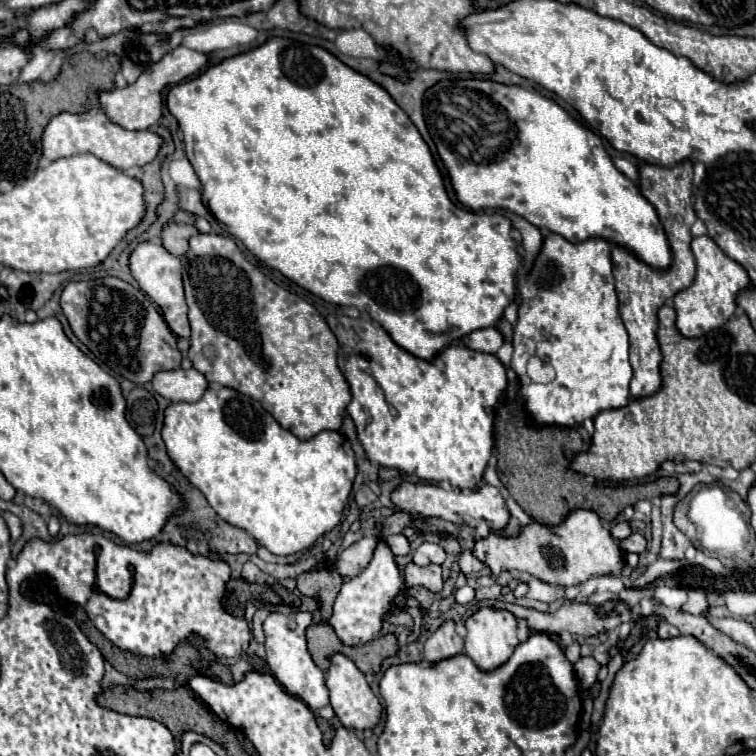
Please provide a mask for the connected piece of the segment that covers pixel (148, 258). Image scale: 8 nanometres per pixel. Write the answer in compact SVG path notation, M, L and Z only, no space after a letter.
M140 243L134 253L130 255L130 271L132 277L140 283L140 289L146 291L160 307L162 317L166 319L168 327L178 337L190 337L188 335L188 305L184 297L184 285L182 285L182 267L180 259L168 253L160 243Z

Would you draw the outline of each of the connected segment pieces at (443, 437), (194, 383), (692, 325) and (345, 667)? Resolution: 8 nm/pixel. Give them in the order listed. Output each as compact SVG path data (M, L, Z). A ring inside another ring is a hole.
M330 315L326 321L340 343L338 367L352 389L348 415L354 419L358 439L368 459L382 467L416 475L428 483L448 481L458 489L476 489L494 453L494 419L500 409L500 399L508 387L506 367L500 359L496 355L452 345L434 361L422 361L396 345L374 321L352 319L346 315Z
M196 369L160 371L152 379L152 389L168 401L196 401L208 389L208 381Z
M694 237L692 239L692 253L696 257L698 273L694 283L680 291L674 297L674 309L676 309L676 327L684 337L700 337L716 327L722 327L734 313L736 313L736 297L738 293L746 291L752 283L746 273L746 269L730 259L716 243L712 237Z
M336 653L330 659L330 669L326 673L326 685L330 689L330 703L332 709L336 713L336 717L340 719L340 723L348 729L356 729L356 731L364 731L364 729L374 729L380 721L382 715L382 707L378 697L372 693L370 685L364 679L364 673L344 655Z

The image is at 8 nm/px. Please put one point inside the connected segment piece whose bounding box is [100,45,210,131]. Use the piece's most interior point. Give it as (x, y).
(138, 106)

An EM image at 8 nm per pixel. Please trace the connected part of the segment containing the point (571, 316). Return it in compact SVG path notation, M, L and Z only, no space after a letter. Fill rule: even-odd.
M546 233L544 235L544 247L534 263L534 269L530 271L526 283L518 285L518 295L522 299L522 305L520 305L520 311L518 311L518 323L514 327L514 339L512 339L512 345L514 345L514 357L512 357L512 367L514 367L514 373L520 381L520 389L518 389L518 397L520 397L520 403L522 403L522 409L524 413L528 415L528 419L538 425L538 427L578 427L582 425L586 419L594 419L600 411L606 411L606 409L620 409L620 407L626 407L628 401L630 401L630 379L632 379L632 367L630 367L630 361L628 361L628 333L624 329L624 323L620 319L620 313L618 313L618 297L616 297L616 291L614 291L614 275L612 275L612 261L610 261L610 243L606 239L586 239L586 241L580 241L580 243L570 243L566 241L562 235L554 235L554 233ZM538 355L542 359L544 365L552 365L554 369L554 379L546 385L538 385L538 383L532 383L526 375L526 363L530 357Z

